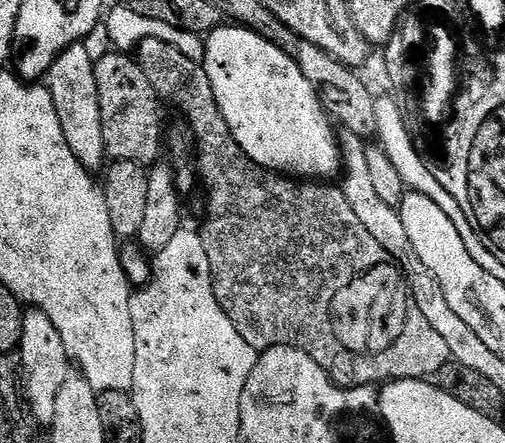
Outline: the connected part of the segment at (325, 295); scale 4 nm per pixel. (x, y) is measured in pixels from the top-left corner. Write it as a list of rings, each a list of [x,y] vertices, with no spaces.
[[[147,39],[138,48],[138,62],[156,94],[161,100],[169,99],[184,114],[183,122],[192,132],[198,183],[208,194],[202,234],[206,257],[210,257],[214,297],[226,317],[234,321],[234,329],[242,333],[242,341],[258,353],[272,347],[298,349],[315,361],[337,387],[370,387],[394,379],[439,376],[442,365],[452,359],[450,348],[433,327],[408,327],[412,315],[414,319],[414,304],[404,272],[374,241],[366,225],[358,221],[343,190],[328,187],[332,185],[324,181],[297,181],[250,161],[234,141],[234,133],[226,125],[218,101],[214,101],[204,64],[192,63],[182,49],[166,45],[166,41]]]

